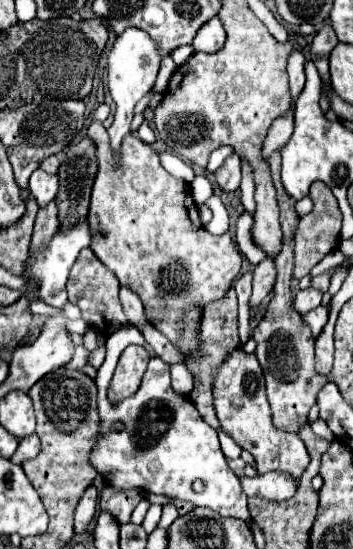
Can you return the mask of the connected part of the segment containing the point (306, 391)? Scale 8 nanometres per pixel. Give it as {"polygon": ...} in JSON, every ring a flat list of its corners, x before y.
{"polygon":[[274,152,270,158,270,170,272,180,278,190,278,206,280,206,280,226,282,226,282,250,276,256,276,268,278,278,274,286,274,298,270,302,270,308,266,316,260,320,256,330,252,332,252,338,256,340,256,358,264,370,266,376,266,392,272,408,272,420,274,426,284,432,298,432,302,424,306,424,308,410,316,404,316,396,320,388,326,384,326,376,320,376,314,370,314,342,310,340,310,328,302,324,302,316,294,312,292,308,292,294,290,294,290,278,294,270,294,230,298,226,298,214,294,210,296,200,286,194,282,182,280,182,280,152]]}

